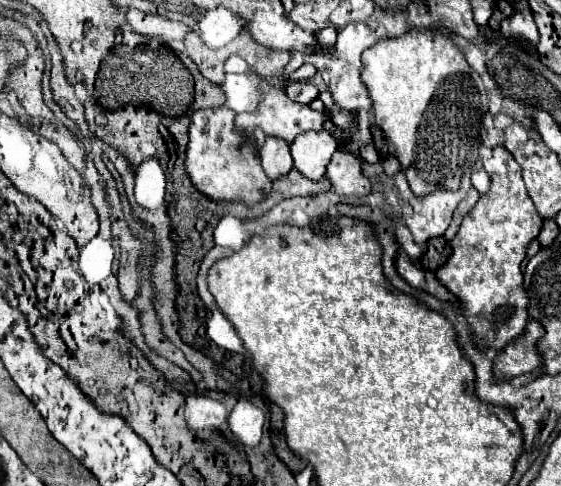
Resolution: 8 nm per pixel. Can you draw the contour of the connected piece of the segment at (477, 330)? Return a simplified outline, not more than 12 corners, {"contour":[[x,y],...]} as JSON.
{"contour":[[511,152],[435,272],[481,354],[527,324],[519,264],[543,226]]}

